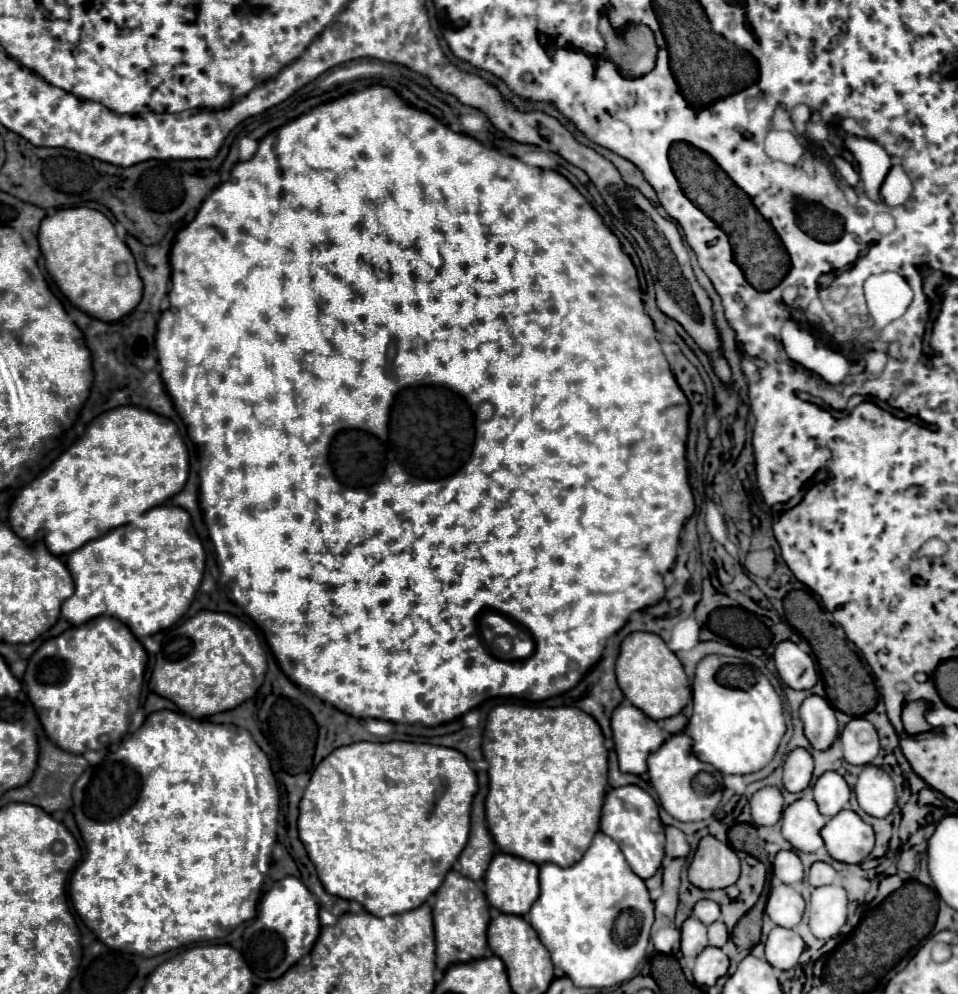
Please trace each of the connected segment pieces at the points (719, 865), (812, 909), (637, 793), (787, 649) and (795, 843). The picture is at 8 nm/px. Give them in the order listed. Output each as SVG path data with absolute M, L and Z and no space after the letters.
M705 836L689 866L689 882L701 890L719 890L739 880L735 850L713 836Z
M819 886L809 902L809 928L815 938L831 940L839 936L841 926L847 922L847 894L843 886Z
M621 786L621 788L613 788L607 792L607 798L602 807L600 830L619 844L631 870L643 880L651 878L659 870L661 860L665 856L663 852L665 836L651 828L653 820L659 820L659 806L643 788Z
M779 642L775 650L775 664L781 680L793 690L809 690L817 684L817 670L813 658L795 642Z
M805 796L785 808L781 818L783 838L799 852L815 852L823 846L821 828L827 824L813 798Z

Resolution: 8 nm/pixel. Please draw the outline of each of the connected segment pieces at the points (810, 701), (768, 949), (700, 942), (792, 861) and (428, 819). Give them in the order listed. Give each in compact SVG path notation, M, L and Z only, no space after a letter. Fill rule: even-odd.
M807 696L799 708L805 736L815 750L827 750L839 734L835 708L821 696Z
M775 926L765 942L765 958L777 970L791 970L797 966L803 946L805 944L795 930Z
M695 916L687 918L681 928L681 952L687 958L695 958L707 946L707 926Z
M781 850L773 862L773 874L789 886L795 886L803 880L803 864L799 856L791 850Z
M357 742L349 746L341 746L333 750L313 772L311 782L301 798L299 804L299 838L311 858L311 862L317 866L319 880L323 882L325 890L329 894L335 894L345 900L357 900L365 906L367 912L375 916L389 916L389 914L401 914L407 910L413 910L421 906L429 894L433 894L445 874L451 870L453 862L459 858L463 846L467 844L469 836L469 810L471 810L471 800L477 792L477 776L469 768L467 758L453 748L443 748L443 746L433 746L433 744L423 744L423 742Z

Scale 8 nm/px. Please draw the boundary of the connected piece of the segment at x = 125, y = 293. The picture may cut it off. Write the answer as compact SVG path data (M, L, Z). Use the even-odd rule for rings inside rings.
M63 208L47 216L39 228L39 248L47 264L47 272L61 294L91 318L115 322L127 316L141 300L143 282L137 274L135 260L117 236L115 226L97 210Z

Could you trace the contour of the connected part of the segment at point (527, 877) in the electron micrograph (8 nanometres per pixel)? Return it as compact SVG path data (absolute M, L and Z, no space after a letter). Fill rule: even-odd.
M497 854L491 860L491 866L487 868L487 874L485 874L485 896L487 896L489 904L505 914L525 916L529 912L531 904L535 902L535 898L539 896L537 874L539 874L537 864L521 860L511 854Z

